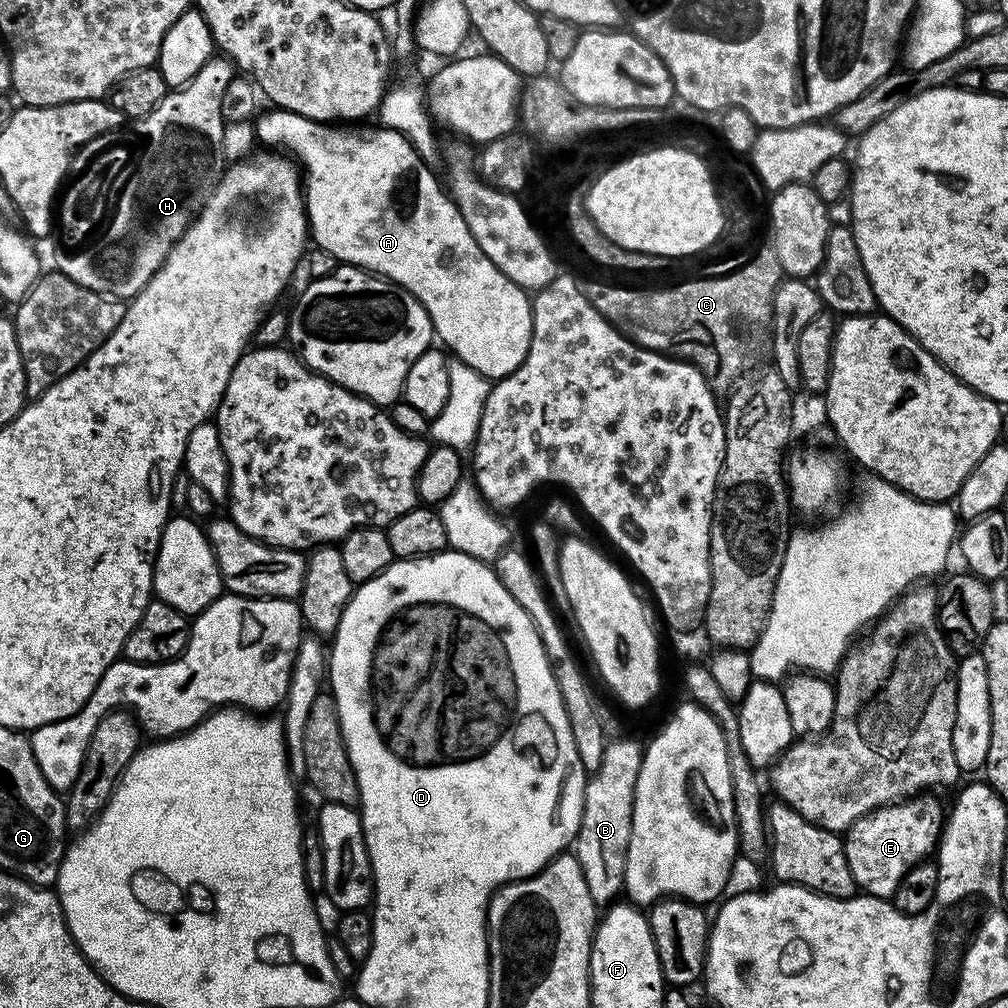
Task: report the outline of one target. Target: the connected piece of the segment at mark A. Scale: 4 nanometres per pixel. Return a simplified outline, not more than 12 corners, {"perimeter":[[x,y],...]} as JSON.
{"perimeter":[[283,110],[315,247],[405,288],[495,382],[532,302],[402,133]]}

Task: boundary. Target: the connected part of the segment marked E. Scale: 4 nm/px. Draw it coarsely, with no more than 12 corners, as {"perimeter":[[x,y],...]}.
{"perimeter":[[921,794],[843,833],[861,893],[890,898],[937,851],[946,808]]}

